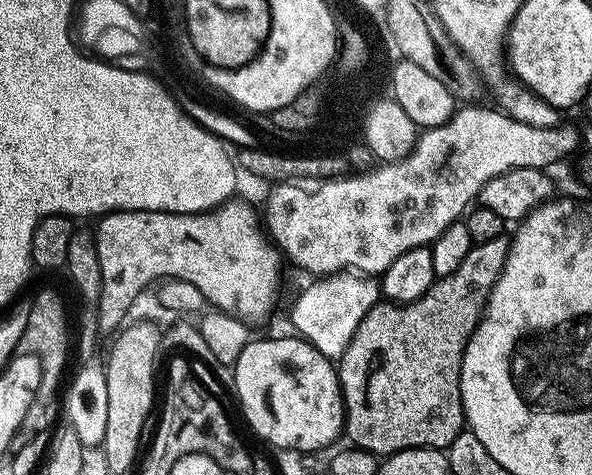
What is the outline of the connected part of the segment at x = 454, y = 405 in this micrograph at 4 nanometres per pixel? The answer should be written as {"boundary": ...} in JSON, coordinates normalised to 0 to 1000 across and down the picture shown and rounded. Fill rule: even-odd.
{"boundary":[[[851,495],[828,503],[828,512],[799,514],[774,571],[767,571],[767,579],[738,583],[720,621],[681,638],[642,629],[618,655],[590,726],[571,754],[574,819],[581,825],[581,901],[588,928],[600,943],[637,958],[660,958],[688,945],[750,949],[775,912],[785,909],[777,829],[780,747],[851,560],[860,514],[860,501]]]}

